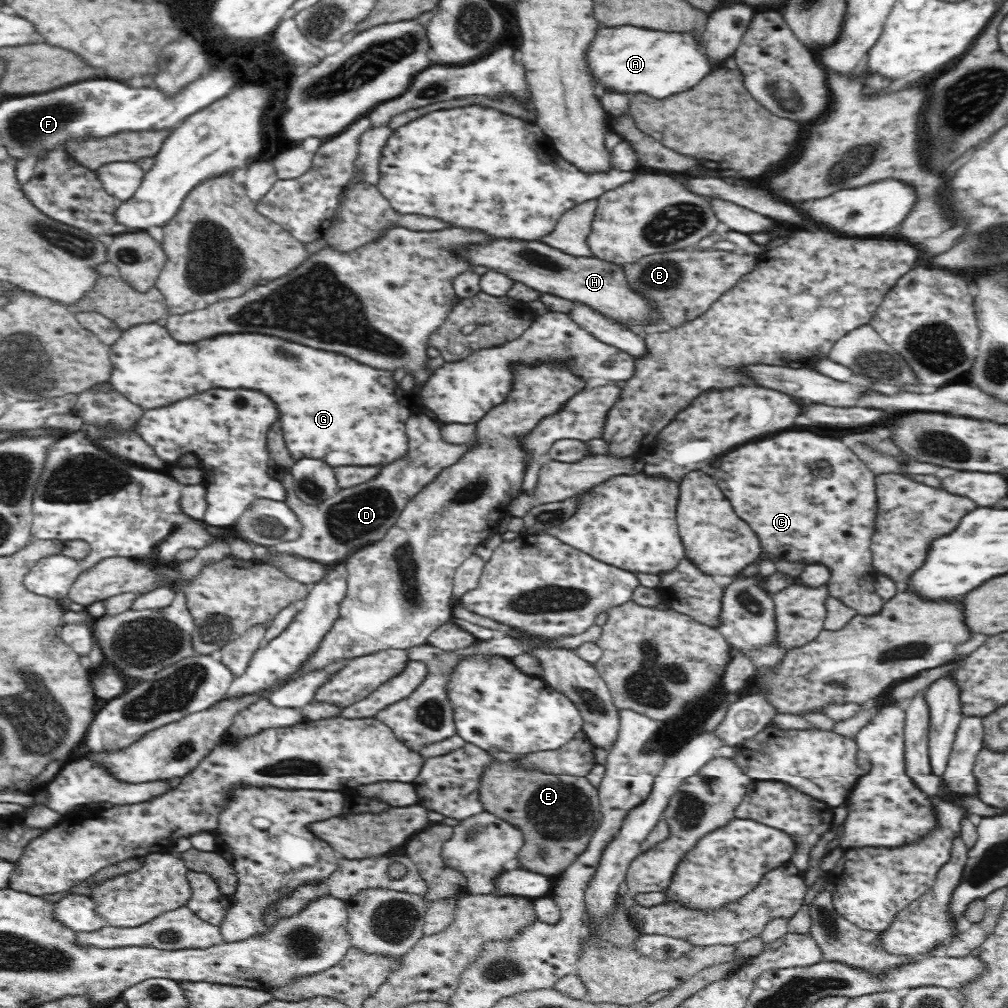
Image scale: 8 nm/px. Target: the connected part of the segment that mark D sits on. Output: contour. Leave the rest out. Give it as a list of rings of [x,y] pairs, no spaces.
[[[422,413],[420,416],[412,416],[406,422],[406,434],[410,448],[407,448],[408,454],[402,457],[402,460],[398,459],[394,464],[382,467],[378,475],[369,482],[339,489],[334,496],[326,498],[320,504],[302,502],[294,493],[294,489],[286,486],[288,498],[285,503],[298,516],[303,528],[298,539],[269,546],[269,550],[311,558],[325,565],[344,562],[352,552],[381,539],[390,527],[397,524],[401,510],[404,510],[409,500],[412,500],[426,484],[433,482],[442,469],[457,464],[470,448],[468,444],[450,444],[442,439],[439,426]]]

